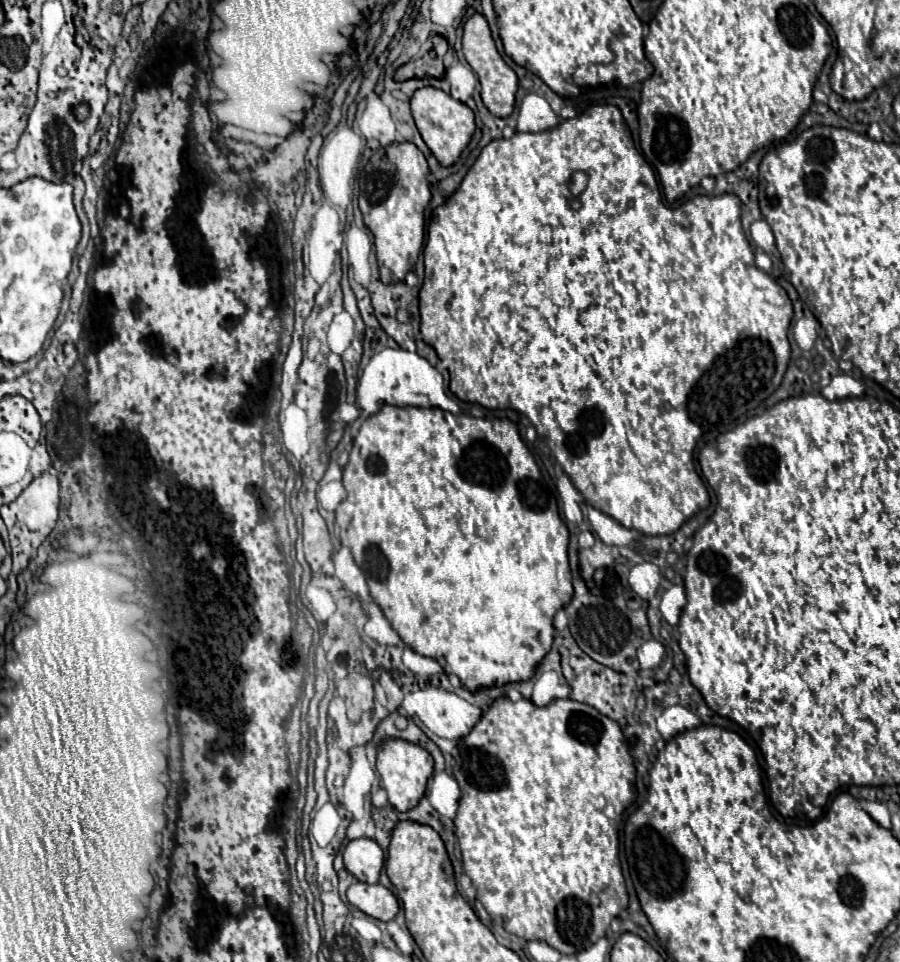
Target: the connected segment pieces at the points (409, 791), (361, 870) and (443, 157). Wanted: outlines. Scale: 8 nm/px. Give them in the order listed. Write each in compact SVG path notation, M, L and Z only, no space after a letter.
M386 738L378 746L376 770L380 774L382 788L388 792L388 802L398 812L406 812L408 808L414 808L418 804L418 800L424 796L428 778L434 772L434 764L432 764L432 756L418 744L412 744L402 738Z
M366 836L350 840L342 852L344 866L350 874L354 874L358 880L366 884L376 884L382 864L384 864L384 852L376 844L376 840L370 840Z
M434 86L418 88L410 100L410 106L412 106L412 116L416 120L416 126L424 138L424 142L432 150L432 154L444 166L454 164L474 134L474 128L476 128L474 126L474 112L466 104L462 104L460 100L454 100L450 94L446 94L440 88L434 88Z

